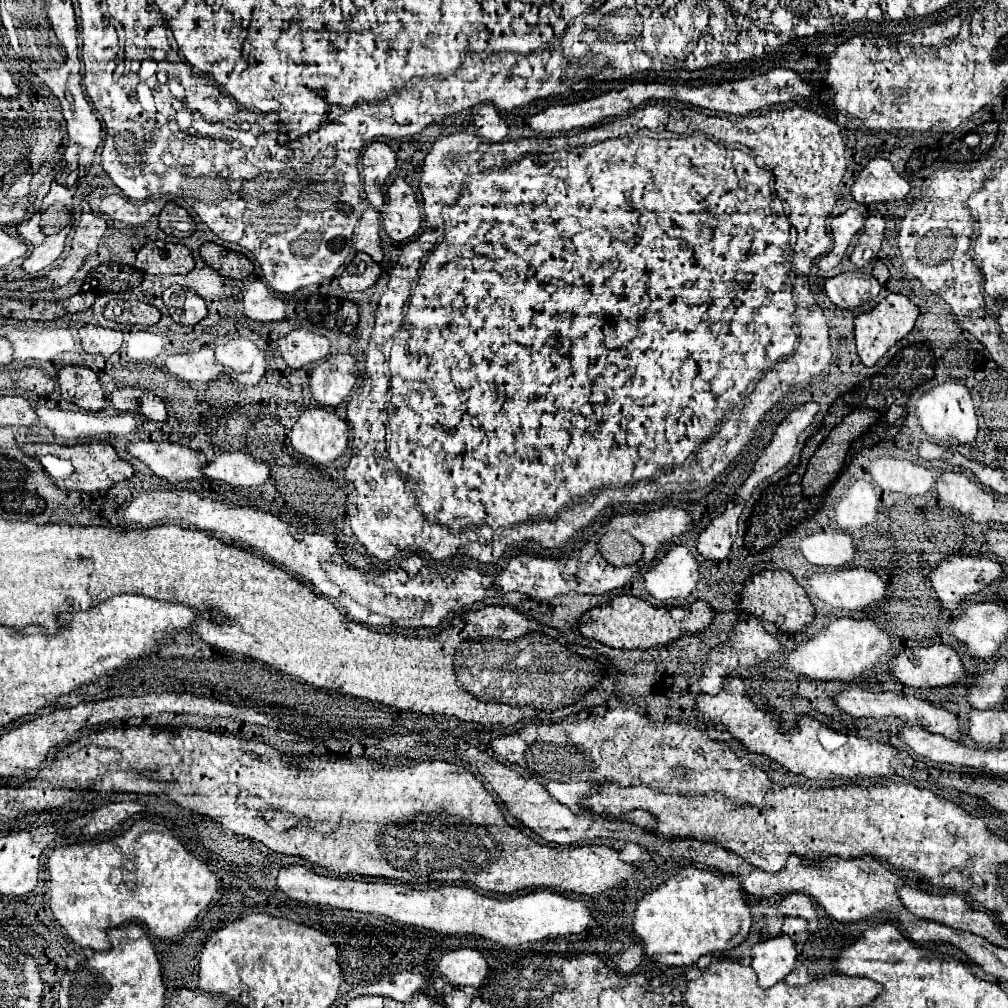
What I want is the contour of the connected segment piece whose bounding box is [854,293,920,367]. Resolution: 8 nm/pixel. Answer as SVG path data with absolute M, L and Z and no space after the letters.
M890 293L872 311L858 315L854 319L854 339L856 339L856 349L858 349L860 361L866 367L872 367L896 341L900 341L902 337L906 337L912 331L918 315L920 315L920 309L908 297L904 297L900 293Z

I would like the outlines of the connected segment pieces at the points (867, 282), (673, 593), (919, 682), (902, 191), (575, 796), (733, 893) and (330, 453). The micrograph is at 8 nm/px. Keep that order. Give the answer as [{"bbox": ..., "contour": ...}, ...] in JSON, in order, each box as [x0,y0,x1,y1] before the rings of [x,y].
[{"bbox":[824,273,880,309],"contour":[[[840,273],[826,279],[824,289],[830,301],[838,307],[856,309],[872,301],[880,293],[880,283],[876,281],[876,277],[866,273]]]},{"bbox":[642,545,698,601],"contour":[[[674,545],[642,575],[644,589],[658,601],[686,599],[698,583],[698,563],[688,547]]]},{"bbox":[888,645,964,687],"contour":[[[948,645],[912,647],[896,653],[888,667],[908,687],[948,687],[964,677],[962,661]]]},{"bbox":[852,159,908,205],"contour":[[[872,159],[852,183],[852,197],[862,205],[898,201],[908,193],[908,181],[902,179],[886,159]]]},{"bbox":[546,783,590,813],"contour":[[[548,783],[546,789],[548,793],[562,805],[566,805],[570,811],[584,813],[588,809],[580,807],[580,799],[590,791],[590,783]]]},{"bbox":[634,865,752,965],"contour":[[[694,865],[684,867],[636,907],[634,931],[644,941],[646,955],[662,965],[694,965],[702,955],[725,951],[748,936],[752,915],[734,875],[716,875]]]},{"bbox":[292,407,348,461],"contour":[[[310,407],[292,425],[292,445],[302,449],[304,457],[318,461],[336,461],[348,445],[348,423],[332,409]]]}]

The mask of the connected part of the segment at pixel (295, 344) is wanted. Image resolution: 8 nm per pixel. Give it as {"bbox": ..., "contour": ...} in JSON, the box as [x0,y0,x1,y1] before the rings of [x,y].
{"bbox":[278,329,328,369],"contour":[[[294,329],[286,337],[278,339],[278,351],[292,369],[300,369],[304,365],[314,365],[322,361],[328,355],[328,349],[328,339],[308,329]]]}

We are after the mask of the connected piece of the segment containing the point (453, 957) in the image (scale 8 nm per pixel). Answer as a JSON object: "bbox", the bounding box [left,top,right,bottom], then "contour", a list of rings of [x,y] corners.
{"bbox":[438,947,488,987],"contour":[[[452,947],[448,955],[440,955],[438,971],[446,983],[460,987],[480,987],[488,972],[488,964],[478,950]]]}

